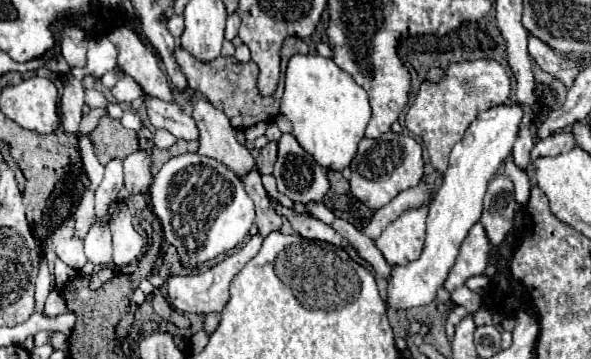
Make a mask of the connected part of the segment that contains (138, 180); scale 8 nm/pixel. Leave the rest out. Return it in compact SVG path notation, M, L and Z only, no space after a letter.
M142 127L138 131L140 149L124 159L124 187L128 193L148 193L150 187L150 149L152 143L152 129Z

